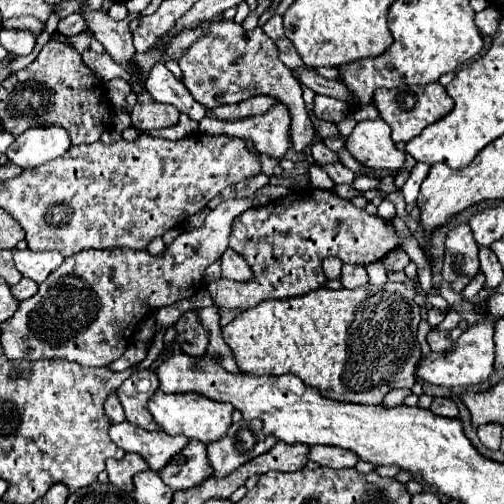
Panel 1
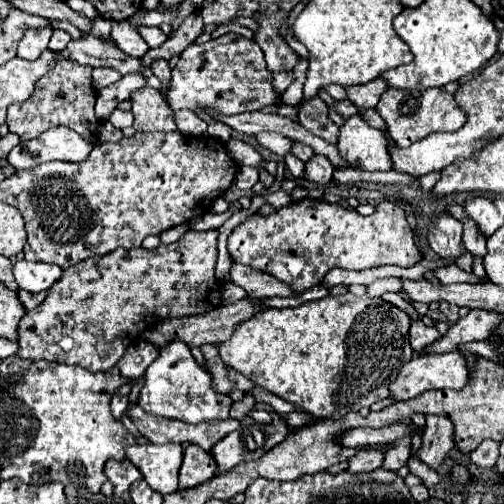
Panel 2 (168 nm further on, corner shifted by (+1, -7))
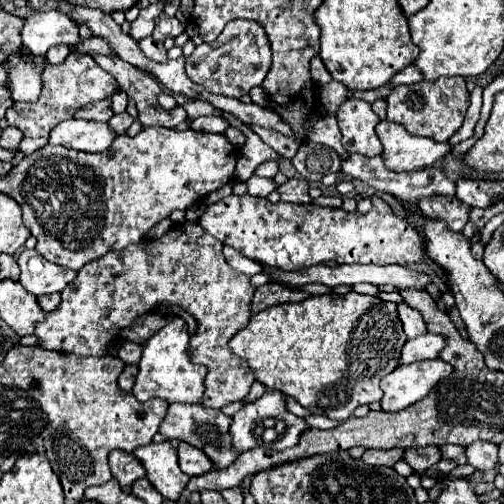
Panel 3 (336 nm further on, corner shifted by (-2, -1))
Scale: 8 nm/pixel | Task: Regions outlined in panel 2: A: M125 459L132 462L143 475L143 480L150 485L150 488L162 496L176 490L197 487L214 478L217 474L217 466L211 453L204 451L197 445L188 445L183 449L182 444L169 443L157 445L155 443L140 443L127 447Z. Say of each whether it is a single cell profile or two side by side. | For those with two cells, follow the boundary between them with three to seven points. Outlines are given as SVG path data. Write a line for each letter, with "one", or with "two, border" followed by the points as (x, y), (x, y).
A: two, border (184, 449), (178, 469), (178, 489)

